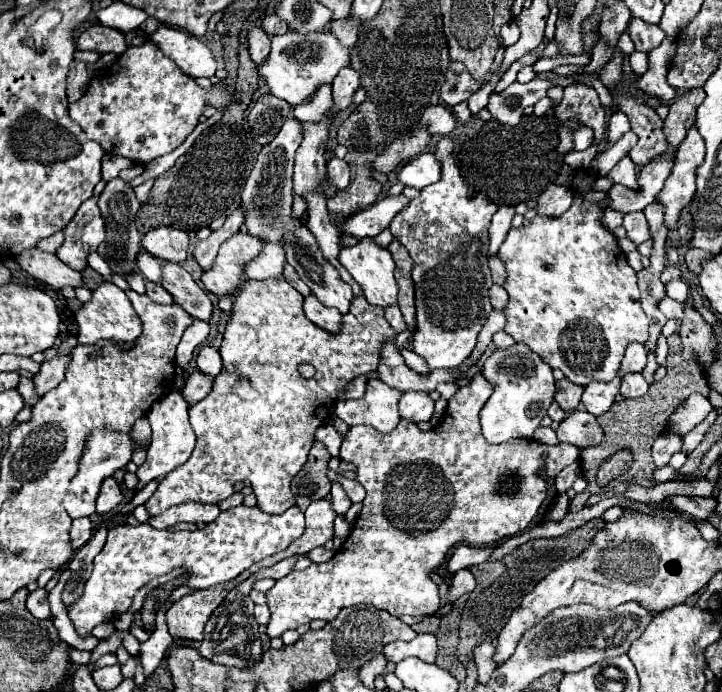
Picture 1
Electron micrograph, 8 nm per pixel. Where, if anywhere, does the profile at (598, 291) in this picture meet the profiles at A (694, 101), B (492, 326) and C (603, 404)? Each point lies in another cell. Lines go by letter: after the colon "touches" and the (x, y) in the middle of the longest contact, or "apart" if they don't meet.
A: apart
B: touches (505, 318)
C: touches (600, 380)

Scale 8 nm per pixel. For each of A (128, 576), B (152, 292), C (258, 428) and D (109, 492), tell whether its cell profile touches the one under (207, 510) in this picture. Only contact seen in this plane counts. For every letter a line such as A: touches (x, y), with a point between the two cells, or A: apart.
A: touches (156, 527)
B: apart
C: touches (183, 503)
D: apart

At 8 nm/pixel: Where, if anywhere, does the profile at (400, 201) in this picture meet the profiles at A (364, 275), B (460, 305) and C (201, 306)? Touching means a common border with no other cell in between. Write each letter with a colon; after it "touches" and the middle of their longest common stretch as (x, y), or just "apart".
A: touches (366, 237)
B: touches (399, 213)
C: apart

